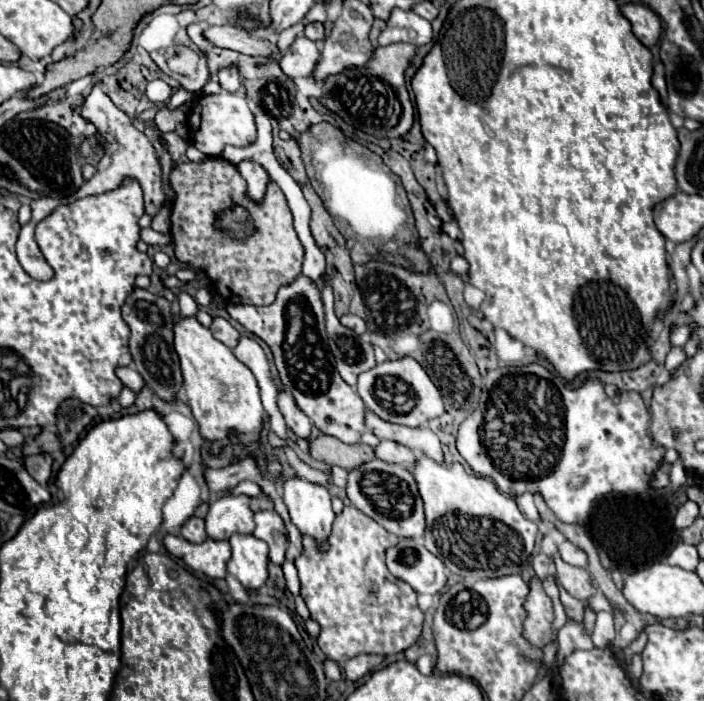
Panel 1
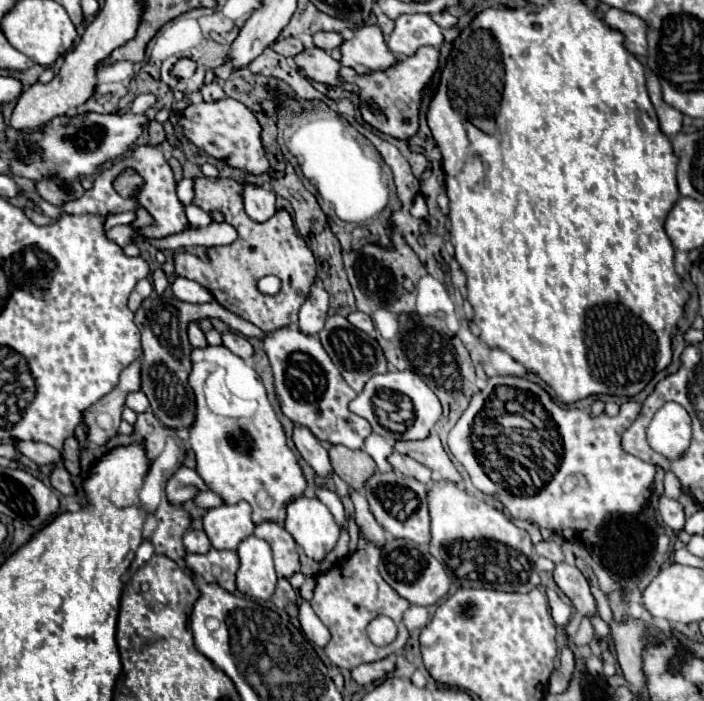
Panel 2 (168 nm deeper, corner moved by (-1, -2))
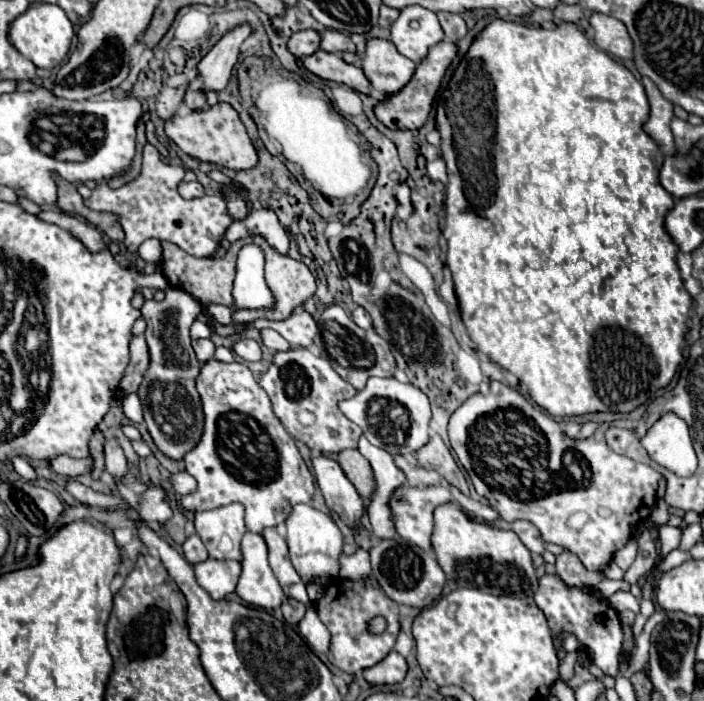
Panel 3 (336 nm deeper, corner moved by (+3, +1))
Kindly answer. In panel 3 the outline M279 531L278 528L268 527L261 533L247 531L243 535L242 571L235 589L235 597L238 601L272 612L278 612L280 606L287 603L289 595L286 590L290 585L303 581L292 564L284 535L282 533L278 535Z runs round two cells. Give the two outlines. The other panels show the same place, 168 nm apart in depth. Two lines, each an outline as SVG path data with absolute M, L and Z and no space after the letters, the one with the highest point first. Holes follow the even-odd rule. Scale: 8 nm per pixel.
M268 527L261 532L264 536L265 543L267 544L269 565L272 568L272 572L276 579L280 582L283 590L288 590L290 585L300 583L303 581L296 568L294 568L290 552L288 550L288 544L286 544L284 535L278 532L280 529L275 527Z
M247 531L241 542L242 571L235 589L238 601L250 606L278 612L289 595L269 565L267 544L261 533Z

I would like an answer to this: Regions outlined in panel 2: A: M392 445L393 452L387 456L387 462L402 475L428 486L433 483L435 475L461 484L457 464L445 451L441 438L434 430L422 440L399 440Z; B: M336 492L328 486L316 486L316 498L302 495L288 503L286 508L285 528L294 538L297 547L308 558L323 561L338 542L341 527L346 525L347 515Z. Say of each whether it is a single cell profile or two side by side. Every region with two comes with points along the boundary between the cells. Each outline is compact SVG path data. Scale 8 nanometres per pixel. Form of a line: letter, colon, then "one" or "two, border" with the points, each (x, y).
A: two, border (393, 449), (423, 463), (434, 475)
B: two, border (316, 497), (329, 509), (340, 527)

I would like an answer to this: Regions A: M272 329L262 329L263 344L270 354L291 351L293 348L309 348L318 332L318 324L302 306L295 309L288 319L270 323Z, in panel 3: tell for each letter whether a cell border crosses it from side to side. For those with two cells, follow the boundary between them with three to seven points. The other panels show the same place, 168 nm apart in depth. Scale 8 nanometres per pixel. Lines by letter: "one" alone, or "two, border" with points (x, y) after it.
A: two, border (271, 329), (278, 332), (293, 347)

